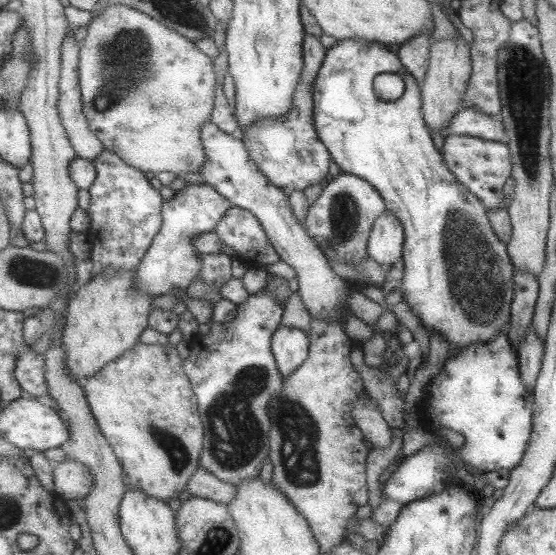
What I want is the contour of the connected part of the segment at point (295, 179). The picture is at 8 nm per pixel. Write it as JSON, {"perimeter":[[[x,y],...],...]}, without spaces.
{"perimeter":[[[308,33],[304,36],[302,47],[304,67],[292,99],[292,108],[282,116],[255,120],[248,128],[242,128],[238,133],[248,149],[251,160],[256,162],[258,170],[287,195],[292,191],[303,191],[311,184],[318,184],[330,174],[329,166],[332,159],[326,145],[318,138],[313,123],[312,99],[313,84],[328,49],[322,46],[319,38]]]}

